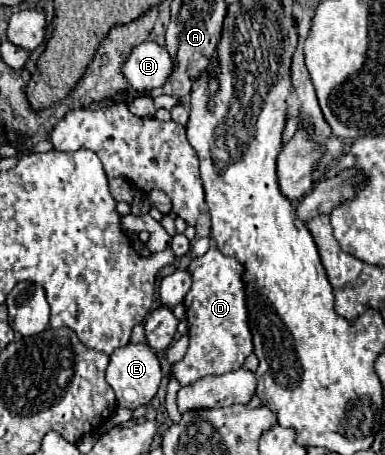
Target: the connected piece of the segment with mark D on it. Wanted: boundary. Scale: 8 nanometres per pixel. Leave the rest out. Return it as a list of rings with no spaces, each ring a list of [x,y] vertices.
[[[212,247],[206,255],[192,259],[190,273],[194,283],[184,297],[190,345],[184,359],[172,367],[172,375],[178,377],[182,387],[206,375],[222,375],[240,369],[244,359],[254,351],[248,329],[244,283],[240,279],[242,265]]]

